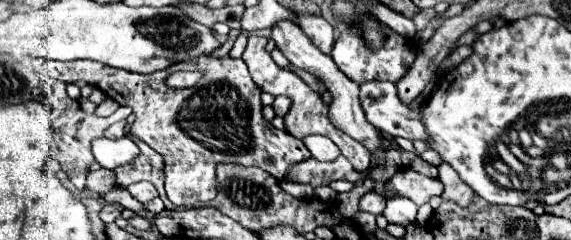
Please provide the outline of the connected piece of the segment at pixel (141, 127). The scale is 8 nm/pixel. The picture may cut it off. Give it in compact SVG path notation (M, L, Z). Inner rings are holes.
M200 55L192 61L184 61L182 67L170 67L164 71L156 71L152 75L140 75L130 73L122 69L108 67L104 63L96 61L52 61L48 59L44 63L44 73L52 79L72 83L72 81L86 81L88 85L94 85L102 89L110 99L114 99L118 105L128 105L136 113L136 121L132 125L132 131L138 139L148 143L152 149L156 149L164 157L164 189L168 199L176 207L200 207L216 197L216 165L218 163L238 163L244 167L260 167L274 175L278 181L288 179L288 169L300 161L310 159L310 151L304 147L304 143L290 133L276 131L270 121L262 117L262 101L260 101L260 89L252 81L248 67L242 59L222 57L214 59L208 55ZM172 71L202 71L204 77L196 87L184 87L184 89L172 89L166 85L166 77ZM202 87L202 97L192 97L196 89Z

